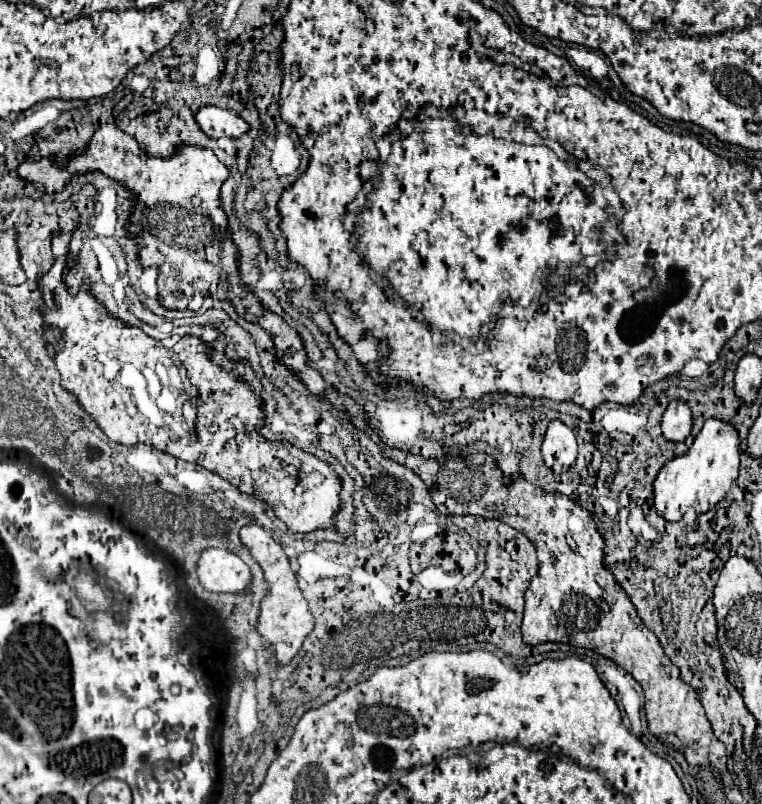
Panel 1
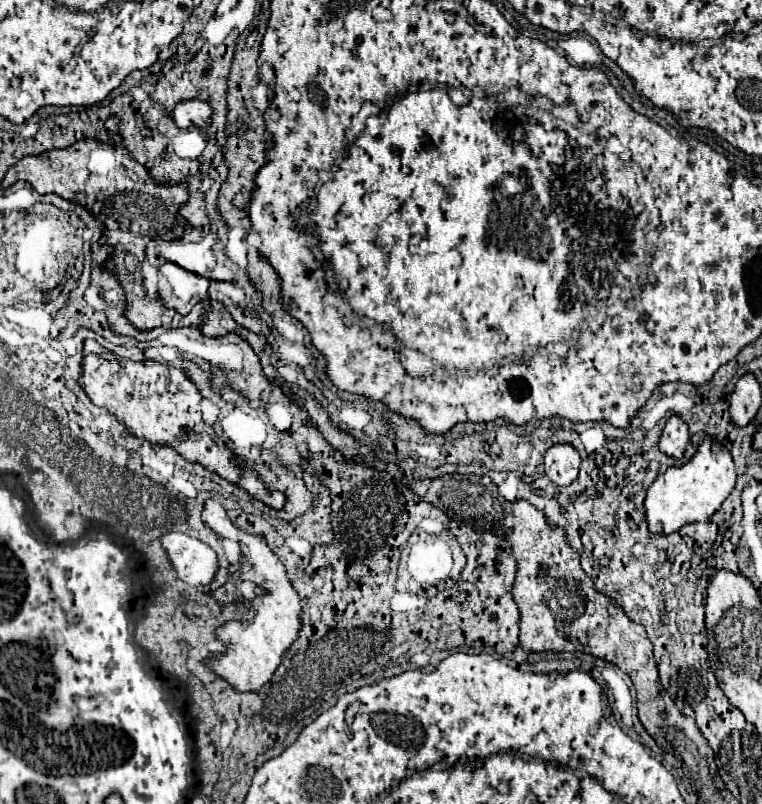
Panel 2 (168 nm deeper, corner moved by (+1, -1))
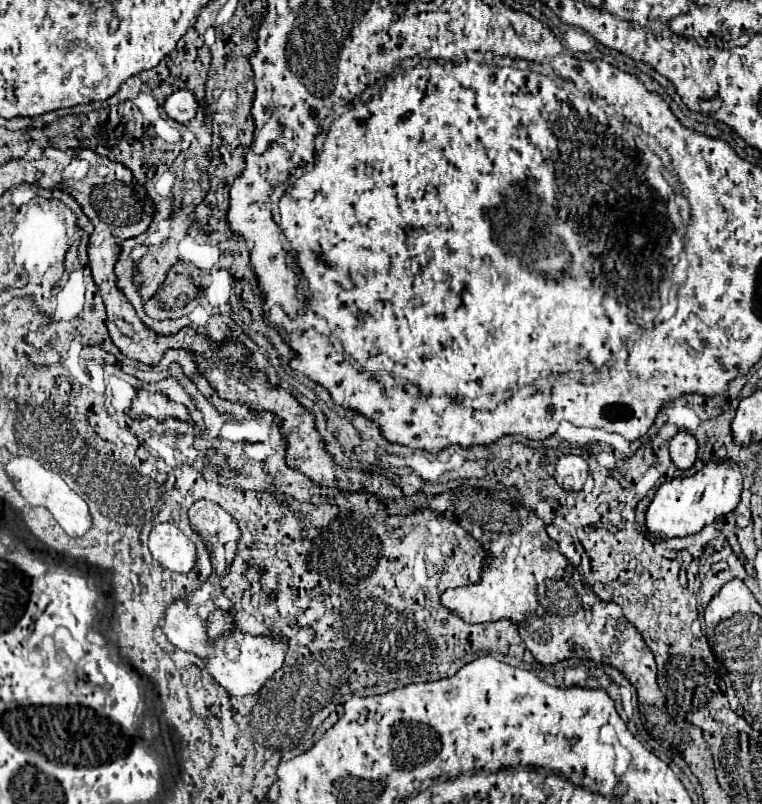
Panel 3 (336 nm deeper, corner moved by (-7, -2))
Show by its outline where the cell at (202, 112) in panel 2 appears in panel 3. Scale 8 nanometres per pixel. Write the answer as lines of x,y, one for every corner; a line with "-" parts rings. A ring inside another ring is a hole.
177,90
165,100
165,110
169,118
179,124
189,124
197,114
197,100
191,90

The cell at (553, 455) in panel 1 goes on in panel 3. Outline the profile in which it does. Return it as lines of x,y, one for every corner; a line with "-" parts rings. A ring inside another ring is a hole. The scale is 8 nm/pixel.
567,454
557,460
555,468
555,480
565,490
581,490
587,480
587,462
581,456

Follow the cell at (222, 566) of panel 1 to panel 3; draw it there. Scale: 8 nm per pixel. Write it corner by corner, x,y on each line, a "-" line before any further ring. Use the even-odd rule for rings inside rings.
175,524
153,526
149,550
157,562
177,574
189,574
197,564
195,544

